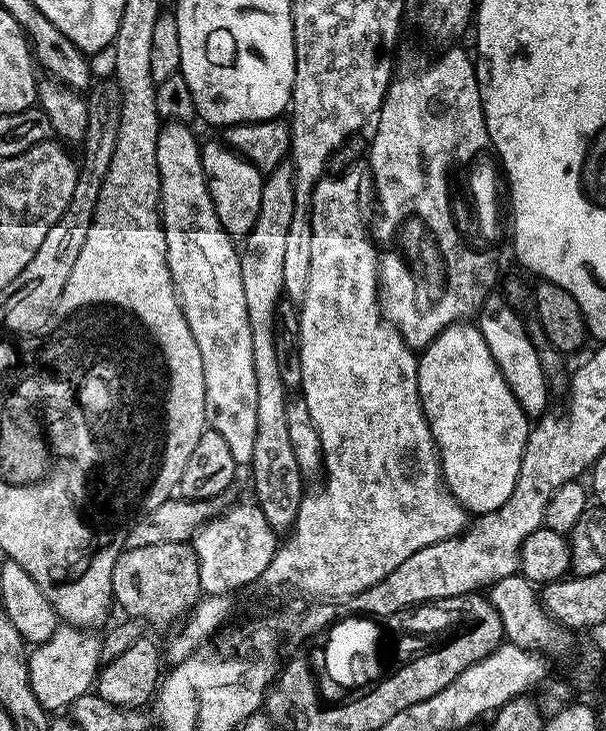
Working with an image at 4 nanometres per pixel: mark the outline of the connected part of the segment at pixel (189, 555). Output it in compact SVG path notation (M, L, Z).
M166 542L165 544L159 544L158 546L138 546L137 548L125 547L120 553L118 562L114 562L114 570L112 571L112 599L121 608L121 613L127 614L129 617L137 620L143 620L145 625L152 626L157 624L158 627L164 628L167 624L172 624L183 621L187 617L188 613L192 611L196 606L197 600L201 599L202 593L200 590L200 575L198 574L198 558L196 557L196 551L192 549L191 543L185 542L179 544L178 542Z

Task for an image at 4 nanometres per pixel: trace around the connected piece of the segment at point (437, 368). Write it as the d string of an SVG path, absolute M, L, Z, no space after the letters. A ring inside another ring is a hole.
M472 322L451 324L419 353L416 369L420 401L432 436L436 439L440 469L448 491L469 513L483 514L498 510L498 506L510 498L514 482L518 482L518 466L522 466L522 454L526 450L530 417L511 393L480 329Z

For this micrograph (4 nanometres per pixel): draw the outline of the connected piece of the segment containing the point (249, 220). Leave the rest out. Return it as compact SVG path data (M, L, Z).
M219 139L216 140L201 147L202 170L208 183L210 198L214 202L214 210L218 214L218 222L222 222L229 236L243 238L247 236L258 218L258 205L262 203L265 173L257 170L249 160L239 156L227 144Z

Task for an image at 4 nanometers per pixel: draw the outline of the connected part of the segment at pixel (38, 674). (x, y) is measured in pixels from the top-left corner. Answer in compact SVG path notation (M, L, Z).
M64 624L57 627L56 632L41 644L35 645L28 654L28 674L30 690L34 690L34 698L42 702L42 706L50 714L56 714L59 708L71 709L72 704L82 698L82 694L93 691L97 675L102 667L100 659L101 637L87 628L77 628L75 624Z

